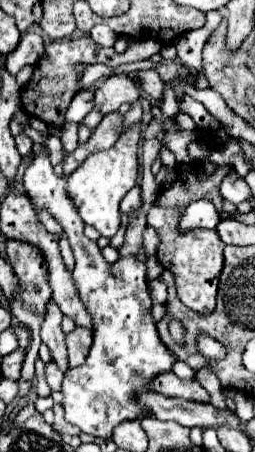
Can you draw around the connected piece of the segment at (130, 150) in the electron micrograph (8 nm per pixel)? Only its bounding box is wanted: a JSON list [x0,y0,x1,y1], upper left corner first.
[67,123,141,237]

